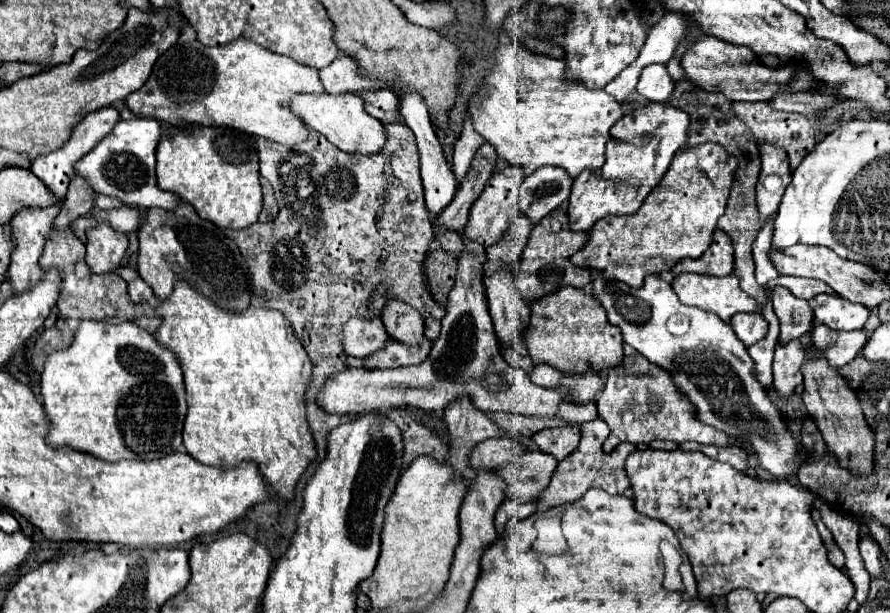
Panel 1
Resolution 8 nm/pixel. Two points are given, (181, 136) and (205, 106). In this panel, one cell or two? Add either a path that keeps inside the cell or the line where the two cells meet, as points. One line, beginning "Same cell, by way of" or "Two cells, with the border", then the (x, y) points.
Two cells, with the border (161, 123), (180, 126), (184, 124), (199, 124), (230, 127), (257, 137)

